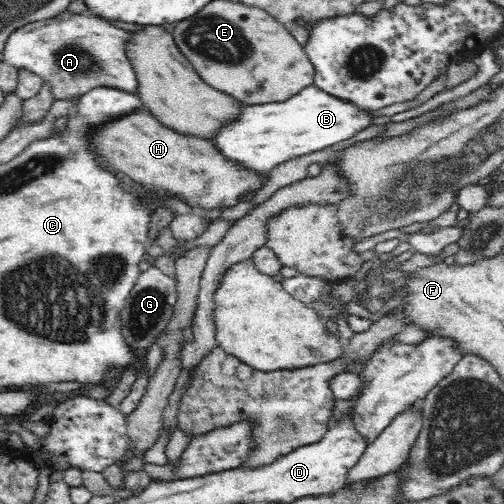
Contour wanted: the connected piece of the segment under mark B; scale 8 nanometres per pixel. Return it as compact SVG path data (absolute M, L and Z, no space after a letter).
M313 85L286 101L245 105L240 120L222 127L214 144L228 159L267 175L274 166L286 160L323 152L328 146L352 138L374 125L372 113L375 112L360 109L354 103L334 97Z

